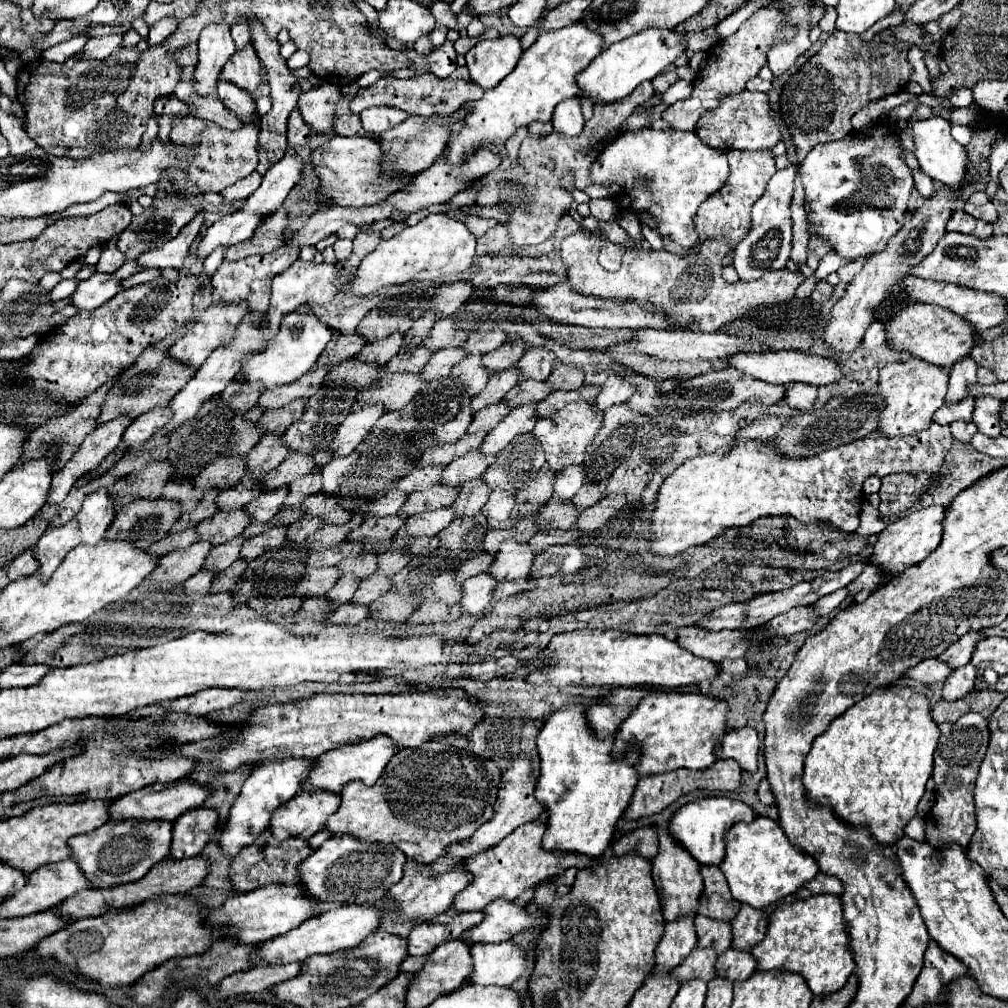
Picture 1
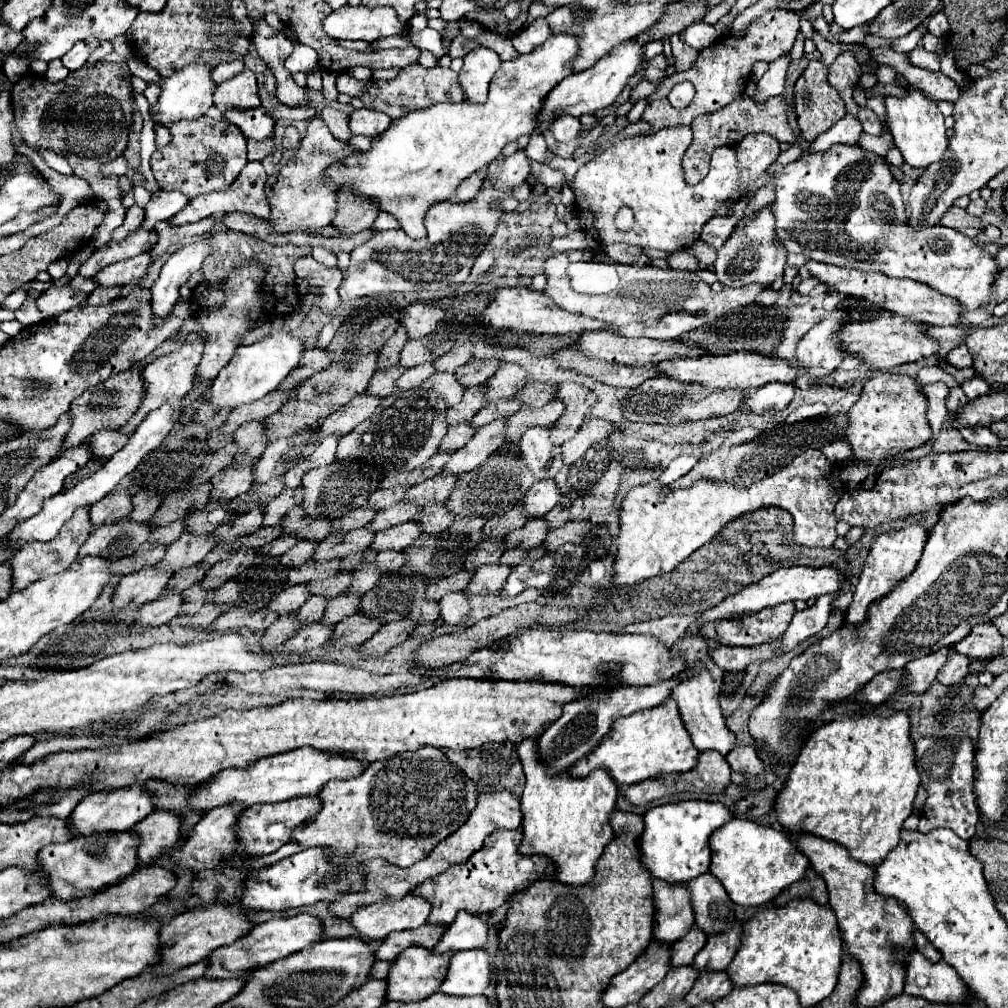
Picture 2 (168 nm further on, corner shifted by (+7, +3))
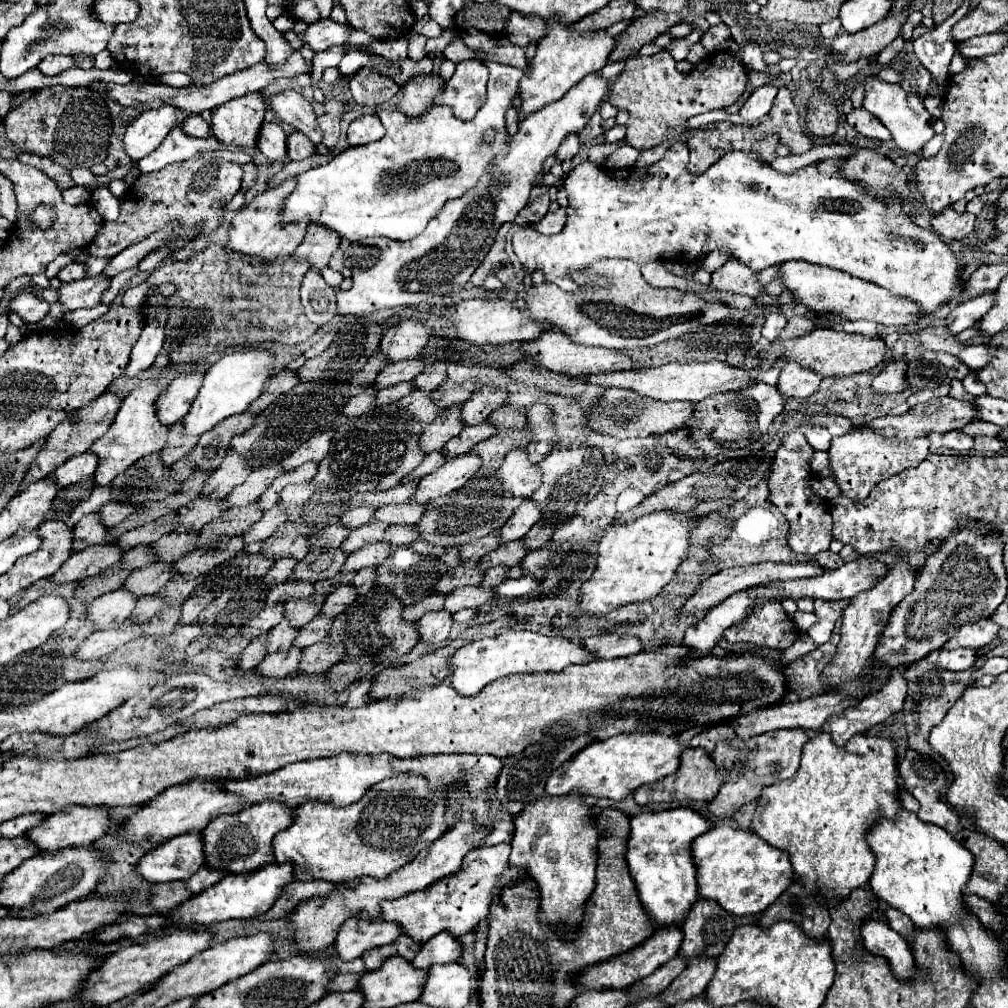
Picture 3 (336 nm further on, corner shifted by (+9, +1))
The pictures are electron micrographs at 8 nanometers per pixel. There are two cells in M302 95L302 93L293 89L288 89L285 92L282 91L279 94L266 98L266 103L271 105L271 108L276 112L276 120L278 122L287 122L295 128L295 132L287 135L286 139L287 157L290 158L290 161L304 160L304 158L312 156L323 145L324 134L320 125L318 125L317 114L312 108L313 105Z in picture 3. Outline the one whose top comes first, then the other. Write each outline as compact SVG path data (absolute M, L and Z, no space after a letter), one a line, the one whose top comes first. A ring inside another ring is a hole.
M295 90L282 91L266 98L266 103L276 112L276 120L290 124L295 131L301 132L317 145L323 145L323 130L317 122L317 114L312 104Z
M295 131L290 135L287 135L286 139L286 151L287 157L290 158L290 161L295 160L304 160L312 156L319 147L314 145L307 136L301 132Z

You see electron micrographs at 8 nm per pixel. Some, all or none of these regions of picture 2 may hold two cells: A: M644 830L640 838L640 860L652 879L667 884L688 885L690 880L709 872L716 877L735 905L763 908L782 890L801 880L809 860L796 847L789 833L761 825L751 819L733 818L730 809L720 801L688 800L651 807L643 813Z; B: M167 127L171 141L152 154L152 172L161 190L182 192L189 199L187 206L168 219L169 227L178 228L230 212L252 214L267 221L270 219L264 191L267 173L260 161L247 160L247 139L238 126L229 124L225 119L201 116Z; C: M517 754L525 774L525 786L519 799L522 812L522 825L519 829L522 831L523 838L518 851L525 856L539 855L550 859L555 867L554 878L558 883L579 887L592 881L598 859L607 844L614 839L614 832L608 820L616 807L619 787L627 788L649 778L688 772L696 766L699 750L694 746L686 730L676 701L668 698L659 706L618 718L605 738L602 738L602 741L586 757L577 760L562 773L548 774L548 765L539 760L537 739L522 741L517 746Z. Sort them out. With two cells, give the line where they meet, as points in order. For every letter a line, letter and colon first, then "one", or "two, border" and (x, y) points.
A: two, border (733, 818), (720, 825), (708, 838), (710, 849), (709, 871)
B: two, border (248, 160), (237, 177), (224, 190), (211, 191), (189, 199)
C: two, border (567, 771), (570, 776), (579, 778), (585, 776), (593, 769), (602, 768), (619, 786)

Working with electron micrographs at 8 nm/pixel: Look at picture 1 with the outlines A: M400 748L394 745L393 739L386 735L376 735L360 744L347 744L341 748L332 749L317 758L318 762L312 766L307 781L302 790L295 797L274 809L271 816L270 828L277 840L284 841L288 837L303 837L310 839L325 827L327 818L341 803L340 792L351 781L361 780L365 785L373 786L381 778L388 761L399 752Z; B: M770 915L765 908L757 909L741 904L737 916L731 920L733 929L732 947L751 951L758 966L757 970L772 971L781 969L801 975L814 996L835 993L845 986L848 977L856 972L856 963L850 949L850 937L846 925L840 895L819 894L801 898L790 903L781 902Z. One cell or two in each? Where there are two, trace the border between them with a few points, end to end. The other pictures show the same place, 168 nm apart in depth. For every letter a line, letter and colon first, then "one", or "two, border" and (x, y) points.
A: two, border (302, 790), (322, 788), (339, 793)
B: two, border (770, 915), (764, 936), (750, 950)

